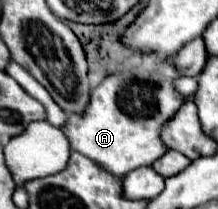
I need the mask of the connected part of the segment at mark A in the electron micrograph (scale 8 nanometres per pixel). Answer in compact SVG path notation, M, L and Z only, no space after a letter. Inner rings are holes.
M157 54L145 56L141 66L109 74L97 88L91 90L91 98L83 114L67 114L67 122L61 126L61 132L71 142L71 150L85 154L117 178L123 178L139 166L153 164L167 150L159 140L159 130L183 104L181 94L171 86L171 80L177 76L179 74L173 70L171 60L165 56L159 58ZM127 94L141 94L141 108L133 106L133 96ZM125 104L131 104L129 108L133 114L127 112Z

